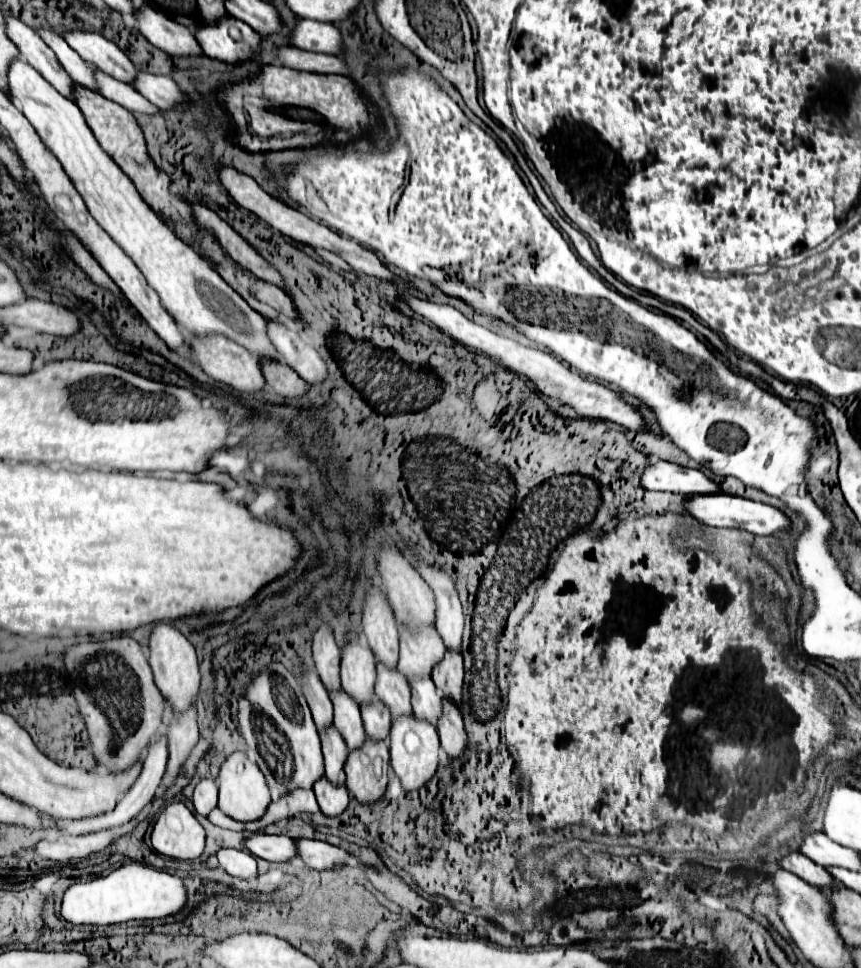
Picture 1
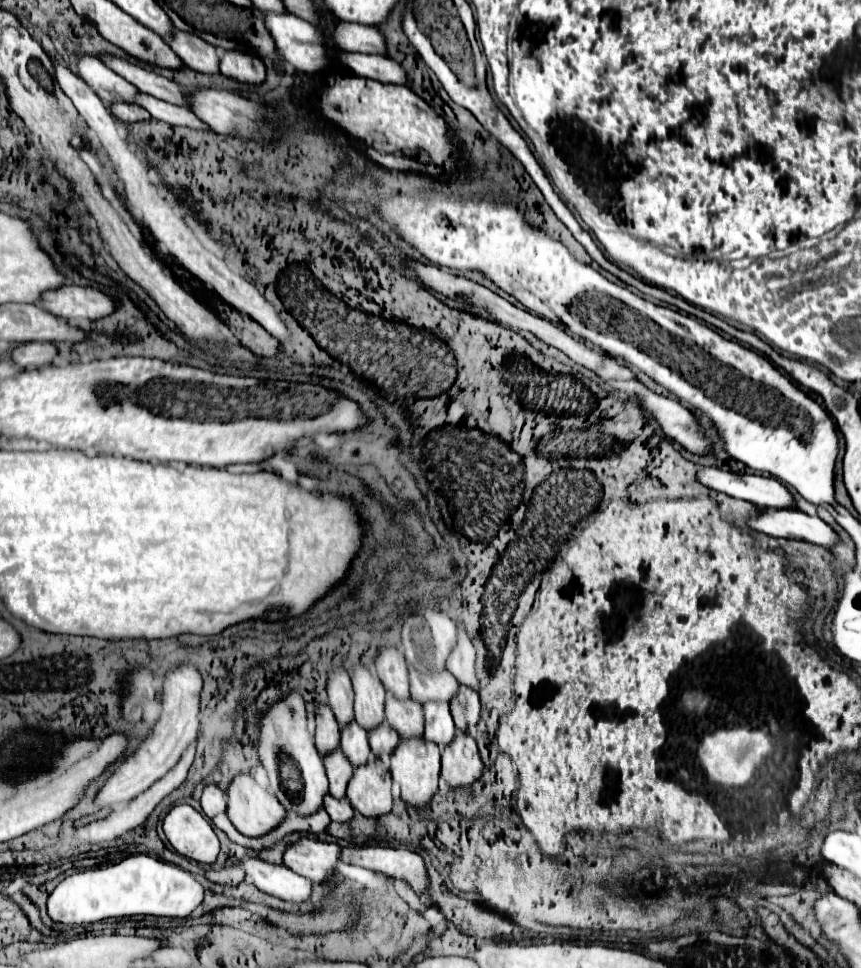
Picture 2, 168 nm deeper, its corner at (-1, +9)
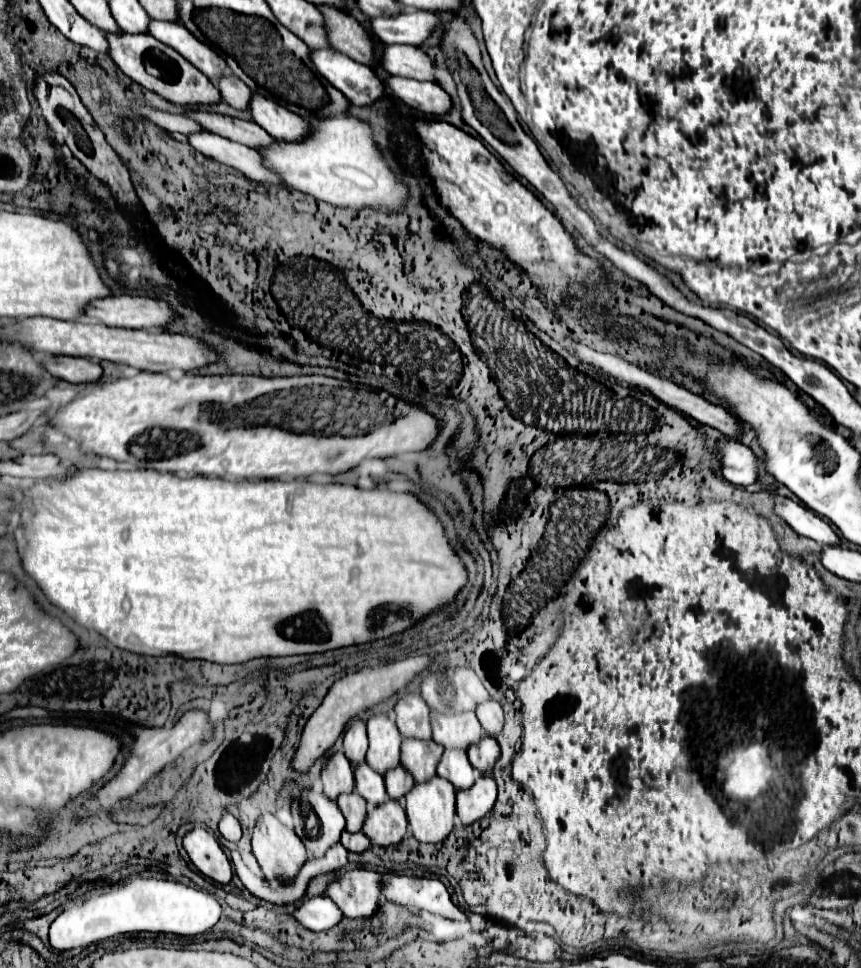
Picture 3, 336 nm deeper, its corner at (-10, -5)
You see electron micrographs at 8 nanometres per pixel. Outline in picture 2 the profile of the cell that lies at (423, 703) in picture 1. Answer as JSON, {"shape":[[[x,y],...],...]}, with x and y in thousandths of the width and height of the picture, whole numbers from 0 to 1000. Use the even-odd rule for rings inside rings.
{"shape":[[[495,725],[492,729],[495,738],[495,756],[492,764],[509,769],[511,773],[520,771],[530,760],[530,750],[523,740],[523,731],[513,729],[511,725]]]}

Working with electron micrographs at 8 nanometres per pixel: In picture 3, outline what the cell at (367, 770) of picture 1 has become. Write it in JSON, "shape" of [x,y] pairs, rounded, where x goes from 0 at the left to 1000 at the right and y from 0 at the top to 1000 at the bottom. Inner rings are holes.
{"shape":[[[449,824],[445,831],[431,835],[426,839],[426,847],[422,849],[422,860],[440,874],[466,870],[473,860],[473,843],[466,829]]]}

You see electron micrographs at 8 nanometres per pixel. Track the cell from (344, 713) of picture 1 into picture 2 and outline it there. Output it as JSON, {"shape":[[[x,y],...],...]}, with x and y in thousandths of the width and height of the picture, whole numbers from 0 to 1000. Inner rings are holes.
{"shape":[[[409,746],[407,750],[402,750],[397,754],[395,773],[411,793],[423,791],[432,783],[432,777],[430,777],[430,771],[427,771],[427,758],[413,746]]]}

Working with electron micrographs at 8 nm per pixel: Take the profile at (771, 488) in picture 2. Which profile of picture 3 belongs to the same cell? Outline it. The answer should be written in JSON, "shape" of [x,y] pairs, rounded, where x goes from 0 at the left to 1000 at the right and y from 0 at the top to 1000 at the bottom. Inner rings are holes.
{"shape":[[[900,512],[898,514],[898,531],[914,539],[926,552],[937,554],[951,562],[974,562],[974,556],[970,550],[963,545],[961,539],[956,539],[947,529],[935,525],[928,519],[921,519],[912,512]]]}

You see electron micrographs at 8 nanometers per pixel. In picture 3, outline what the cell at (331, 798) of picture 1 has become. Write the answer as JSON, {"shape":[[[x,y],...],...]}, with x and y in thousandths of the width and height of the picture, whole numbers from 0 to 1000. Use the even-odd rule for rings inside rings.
{"shape":[[[398,857],[396,872],[398,872],[405,880],[422,880],[422,878],[429,876],[431,868],[426,868],[426,864],[424,864],[422,860],[412,860],[412,862],[408,862],[408,860]]]}

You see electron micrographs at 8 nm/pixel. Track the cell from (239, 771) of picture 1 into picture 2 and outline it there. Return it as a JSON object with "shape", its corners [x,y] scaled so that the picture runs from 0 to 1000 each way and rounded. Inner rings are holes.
{"shape":[[[286,800],[272,804],[262,822],[265,843],[274,857],[283,864],[307,864],[323,855],[332,845],[332,837],[328,837],[328,831],[321,826],[321,822]]]}

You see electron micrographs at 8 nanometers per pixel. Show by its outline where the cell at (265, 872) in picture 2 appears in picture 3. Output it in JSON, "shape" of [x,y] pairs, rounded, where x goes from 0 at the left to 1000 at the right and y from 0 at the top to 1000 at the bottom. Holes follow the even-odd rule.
{"shape":[[[354,926],[350,936],[343,938],[338,946],[347,955],[366,963],[387,959],[398,948],[396,940],[380,926]]]}

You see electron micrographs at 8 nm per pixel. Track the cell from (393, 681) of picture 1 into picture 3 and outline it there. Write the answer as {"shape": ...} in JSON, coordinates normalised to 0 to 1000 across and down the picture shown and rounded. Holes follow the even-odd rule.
{"shape":[[[468,762],[466,789],[480,800],[484,808],[494,808],[505,802],[505,793],[512,779],[515,779],[515,771],[505,769],[505,764]]]}

